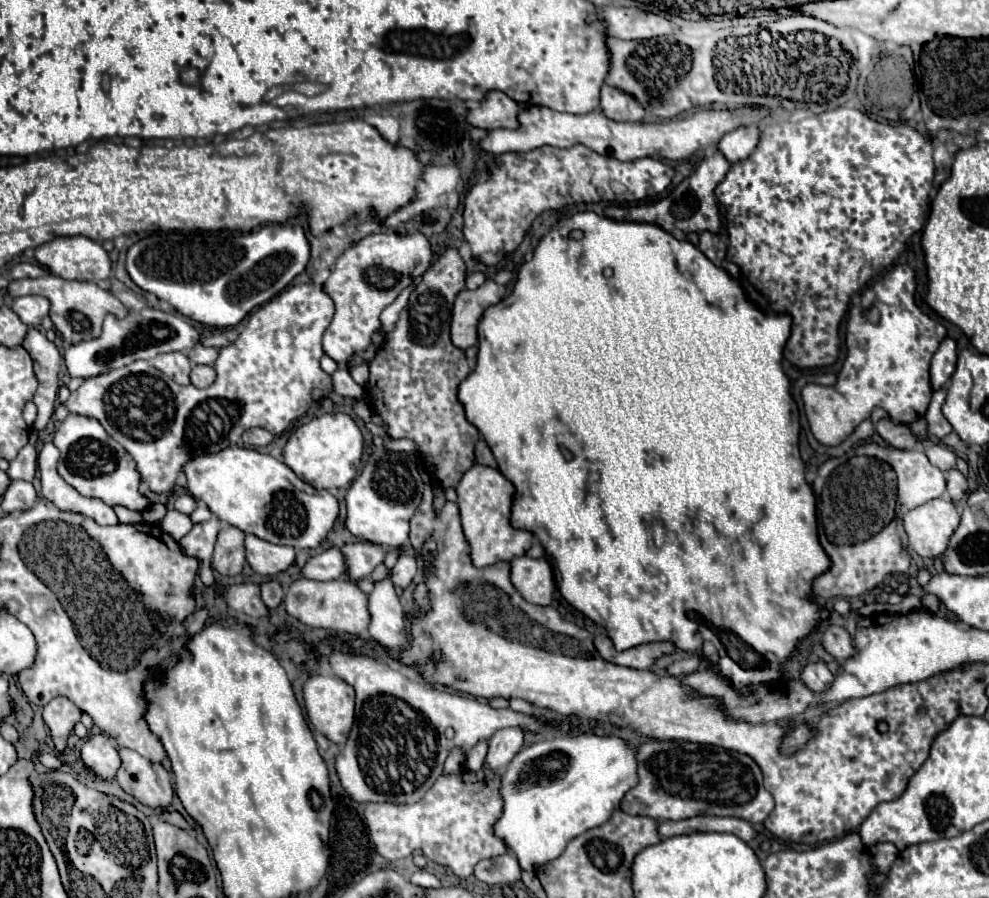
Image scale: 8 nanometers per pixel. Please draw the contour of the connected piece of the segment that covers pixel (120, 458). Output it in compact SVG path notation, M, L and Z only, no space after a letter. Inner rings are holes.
M68 414L68 418L54 432L54 444L60 450L58 474L82 496L100 498L108 506L126 506L130 510L144 510L150 506L150 500L138 490L140 474L134 460L106 434L106 430L96 420Z

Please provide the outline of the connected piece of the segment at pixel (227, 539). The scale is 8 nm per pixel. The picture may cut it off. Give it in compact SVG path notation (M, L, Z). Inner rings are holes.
M224 526L218 534L212 566L222 576L236 576L242 572L246 558L244 558L244 532L234 526Z

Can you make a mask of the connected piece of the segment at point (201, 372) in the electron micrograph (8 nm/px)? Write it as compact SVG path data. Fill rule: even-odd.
M194 364L192 366L192 372L190 372L190 382L198 388L206 388L214 382L216 378L216 372L212 366L202 366L202 364Z

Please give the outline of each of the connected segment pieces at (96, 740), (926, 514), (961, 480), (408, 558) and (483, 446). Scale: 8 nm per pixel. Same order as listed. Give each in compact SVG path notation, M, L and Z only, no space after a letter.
M96 734L90 736L86 740L86 744L82 746L82 762L92 768L96 772L98 778L102 780L110 780L116 776L116 770L120 766L120 756L118 756L118 748L114 746L114 742L104 736L104 734Z
M942 496L908 510L902 520L908 534L908 546L922 558L936 558L944 554L960 516L952 500Z
M952 468L946 474L946 482L948 482L948 496L952 500L958 502L958 500L968 496L968 480L966 480L966 476L958 468Z
M404 554L404 556L398 558L396 566L392 568L392 576L390 578L392 578L392 582L396 586L406 588L414 580L416 572L418 572L418 560L416 560L416 556L414 554Z
M480 438L478 444L476 444L476 464L484 464L484 466L496 468L496 460L494 460L494 456L492 456L492 452L490 452L490 448L488 448L484 438Z

